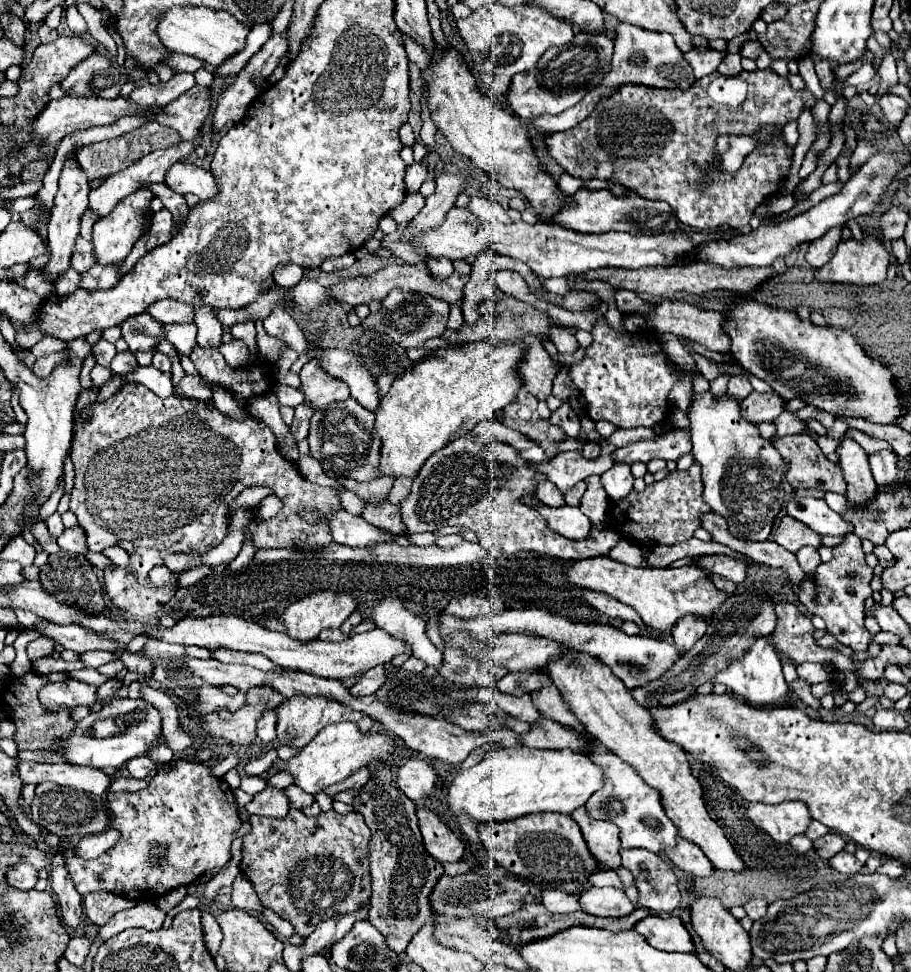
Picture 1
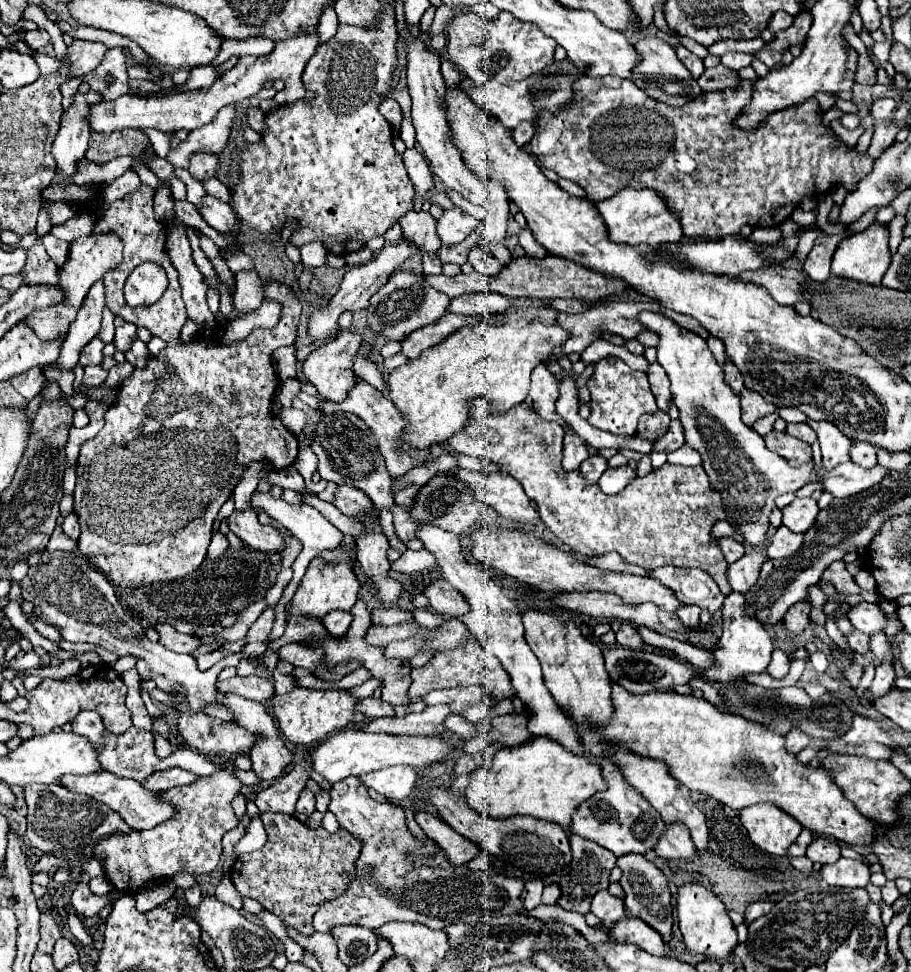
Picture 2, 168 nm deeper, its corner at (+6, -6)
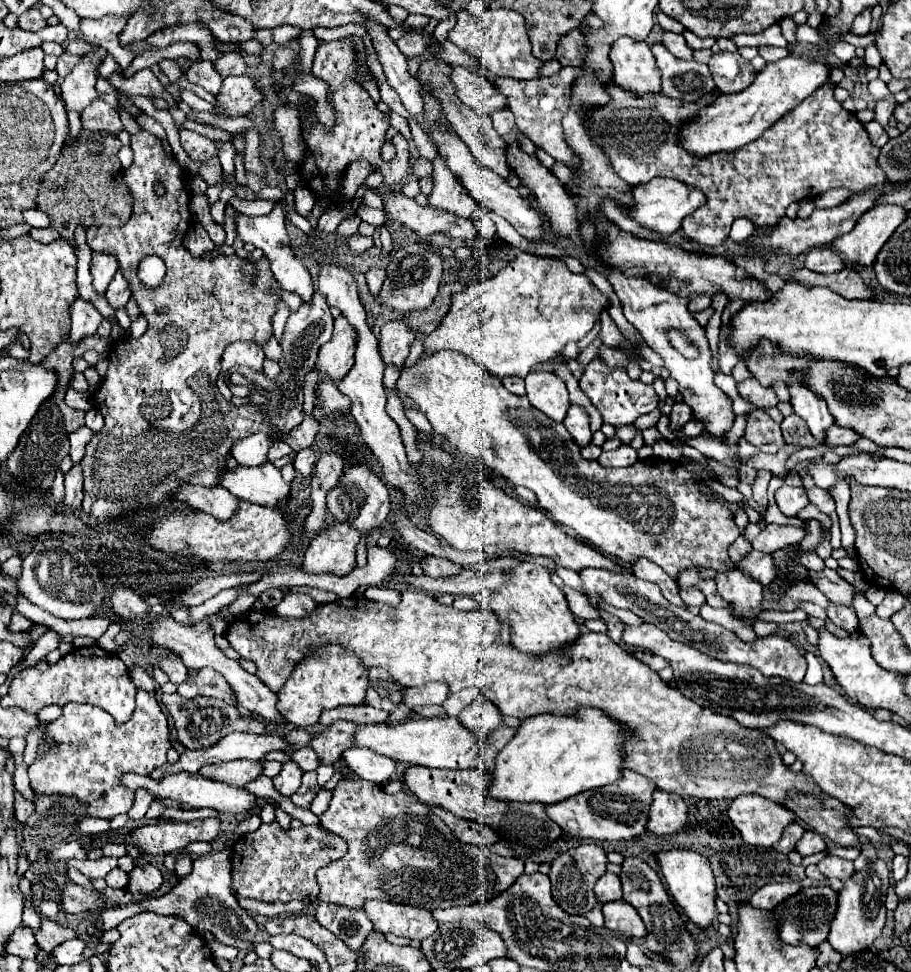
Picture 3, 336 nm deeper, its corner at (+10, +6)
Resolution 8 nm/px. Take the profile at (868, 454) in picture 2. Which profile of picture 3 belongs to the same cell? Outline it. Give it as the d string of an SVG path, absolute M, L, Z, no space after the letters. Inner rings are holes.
M830 425L830 429L826 429L826 443L828 445L854 445L860 439L858 433L854 433L852 429L844 429L840 425Z

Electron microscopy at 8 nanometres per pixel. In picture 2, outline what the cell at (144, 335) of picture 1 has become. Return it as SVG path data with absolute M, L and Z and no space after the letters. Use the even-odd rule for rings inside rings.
M116 317L116 335L114 335L116 349L122 351L122 353L126 353L132 347L132 343L134 343L136 337L138 337L136 335L136 327L132 323Z

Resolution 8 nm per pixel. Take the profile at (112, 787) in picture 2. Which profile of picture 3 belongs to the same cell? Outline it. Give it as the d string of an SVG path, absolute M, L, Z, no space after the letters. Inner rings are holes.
M128 773L126 777L122 777L124 785L132 791L136 789L148 789L150 793L154 793L154 797L170 797L178 803L188 803L192 807L208 807L208 809L216 809L220 813L234 813L234 815L244 815L250 813L256 805L258 805L258 797L248 793L244 787L230 787L226 783L202 777L200 773L176 773L176 775L168 775L162 781L154 781L150 777L142 777L142 775L134 775Z

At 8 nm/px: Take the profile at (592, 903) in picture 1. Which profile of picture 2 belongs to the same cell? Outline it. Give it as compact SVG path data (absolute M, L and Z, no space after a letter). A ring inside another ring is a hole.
M602 891L598 895L592 897L592 905L590 905L590 913L594 913L606 927L614 925L616 921L622 921L626 917L622 899L610 895L608 891Z

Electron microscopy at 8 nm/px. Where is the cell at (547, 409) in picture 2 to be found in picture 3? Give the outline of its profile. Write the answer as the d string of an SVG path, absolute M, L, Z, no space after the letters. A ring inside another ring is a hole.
M528 373L526 377L526 397L530 405L546 413L552 421L564 421L570 407L566 383L554 373Z

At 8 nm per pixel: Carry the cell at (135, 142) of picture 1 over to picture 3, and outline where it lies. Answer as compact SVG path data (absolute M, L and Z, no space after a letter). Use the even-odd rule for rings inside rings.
M94 101L82 111L82 125L90 131L108 131L114 137L124 129L118 111L104 101Z

